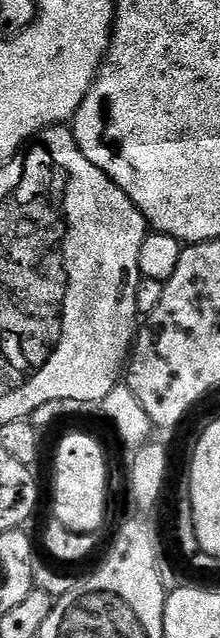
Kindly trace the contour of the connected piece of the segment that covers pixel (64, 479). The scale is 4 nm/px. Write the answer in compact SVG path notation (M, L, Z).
M70 434L58 446L58 455L54 458L54 512L52 518L64 524L64 528L72 533L97 535L98 529L106 522L106 454L102 446L90 434Z

